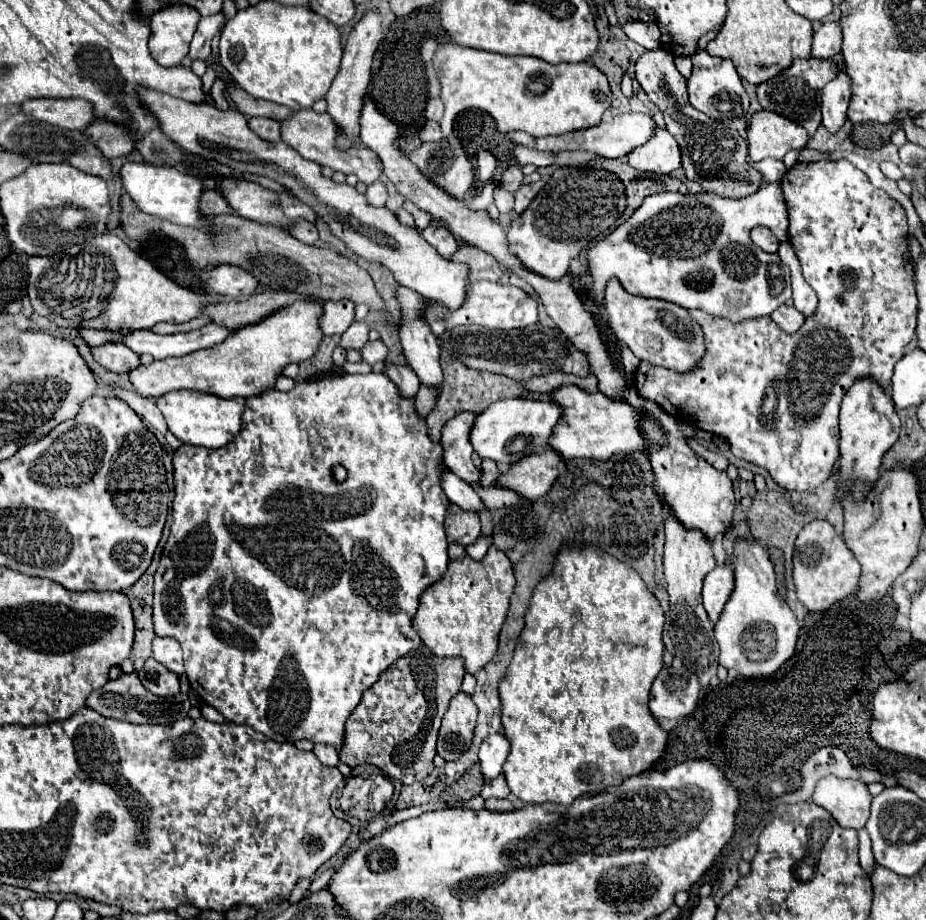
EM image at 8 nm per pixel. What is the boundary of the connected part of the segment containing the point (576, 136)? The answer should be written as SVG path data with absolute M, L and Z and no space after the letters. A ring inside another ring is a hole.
M626 113L626 115L616 115L610 121L602 121L600 125L594 125L590 129L582 129L578 133L566 133L566 137L530 137L528 133L518 131L514 135L514 141L526 147L534 147L534 149L542 149L542 151L588 151L588 153L596 153L600 157L624 157L626 153L630 153L634 147L644 145L654 129L654 121L650 115L642 115L642 113Z

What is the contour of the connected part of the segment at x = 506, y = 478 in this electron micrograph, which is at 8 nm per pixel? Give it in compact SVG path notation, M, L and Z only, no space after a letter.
M546 449L544 453L526 455L514 463L498 477L498 487L514 489L522 497L534 501L544 497L566 471L566 461L552 449Z

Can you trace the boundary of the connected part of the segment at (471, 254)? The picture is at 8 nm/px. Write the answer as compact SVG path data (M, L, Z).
M460 245L452 255L454 261L466 263L470 267L470 281L500 281L504 269L502 265L486 251L474 245Z

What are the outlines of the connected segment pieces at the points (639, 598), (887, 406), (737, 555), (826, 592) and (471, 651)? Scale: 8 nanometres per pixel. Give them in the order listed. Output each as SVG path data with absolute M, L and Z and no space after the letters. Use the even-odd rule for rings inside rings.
M584 547L584 549L564 549L558 553L558 561L554 567L554 573L546 577L536 589L534 597L530 601L530 609L526 611L526 627L518 639L518 645L514 649L512 663L508 667L508 673L504 681L500 683L500 701L502 701L502 725L504 733L510 739L510 755L504 763L504 777L510 787L510 791L522 799L524 803L558 803L558 805L572 805L574 799L586 793L600 793L608 785L620 785L624 779L632 775L642 775L654 767L656 761L662 759L666 741L668 741L668 731L660 727L654 717L650 717L648 711L648 695L650 695L650 685L654 683L654 677L662 669L662 653L664 653L664 643L662 643L662 627L664 627L664 613L660 609L660 603L656 597L646 589L646 583L640 579L640 575L628 567L626 563L620 563L618 559L600 553L596 547Z
M872 377L854 381L854 385L846 391L842 405L840 405L840 469L842 469L842 477L844 477L844 489L838 491L838 499L846 491L852 491L854 497L858 497L858 499L868 493L872 483L878 479L880 459L894 445L894 441L898 439L898 433L900 433L900 421L898 421L896 409L894 409L894 401L886 393L886 389L882 389L882 385L878 385L878 381L872 381Z
M738 537L734 541L732 563L736 585L724 605L722 617L714 625L714 635L720 645L720 665L736 669L748 679L768 677L794 655L800 625L792 609L778 595L774 565L760 539Z
M812 521L808 523L796 539L794 547L794 585L796 595L804 603L808 611L826 611L834 603L846 599L848 595L858 591L860 581L860 565L854 553L844 543L844 537L836 533L834 525L828 521Z
M490 547L482 561L472 561L470 557L450 561L442 581L422 593L418 613L414 615L414 629L436 657L458 655L464 659L466 673L476 675L498 651L498 633L510 609L514 583L512 563L496 547Z

